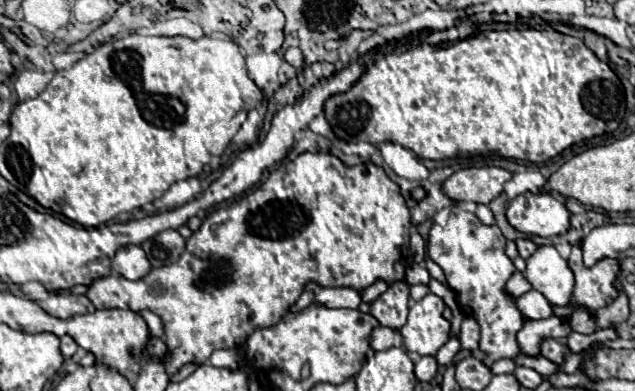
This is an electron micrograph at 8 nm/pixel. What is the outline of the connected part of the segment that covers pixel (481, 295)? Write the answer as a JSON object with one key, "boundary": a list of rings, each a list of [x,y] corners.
{"boundary":[[[456,203],[452,205],[446,225],[432,225],[428,235],[428,257],[442,267],[448,287],[456,293],[460,311],[478,321],[484,365],[490,367],[494,361],[504,357],[520,357],[522,351],[516,333],[524,327],[526,317],[516,307],[516,299],[506,291],[506,281],[512,277],[516,267],[506,255],[506,237],[498,225],[484,225],[474,213],[464,211]]]}

